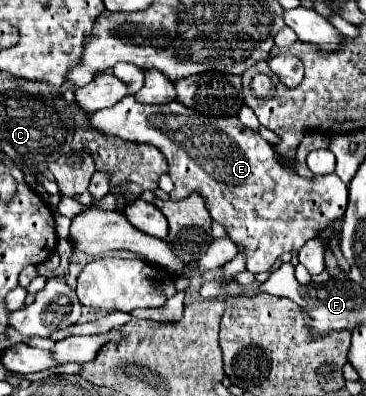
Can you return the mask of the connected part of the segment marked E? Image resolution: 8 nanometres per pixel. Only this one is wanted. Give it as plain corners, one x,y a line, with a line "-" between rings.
128,94
110,108
90,112
88,124
106,136
118,136
128,142
156,146
166,156
170,168
168,174
174,182
170,198
180,200
192,192
200,194
212,220
226,226
226,234
238,242
240,250
246,248
246,268
252,274
270,272
284,252
298,252
308,240
318,236
318,230
324,230
332,220
342,218
346,212
348,186
336,174
314,176
314,180
292,174
276,160
272,146
262,140
258,132
252,132
240,124
238,118
206,118
194,110
186,110
186,106
176,100
168,104
146,106

